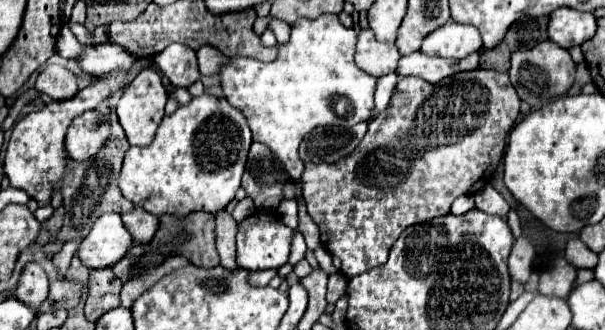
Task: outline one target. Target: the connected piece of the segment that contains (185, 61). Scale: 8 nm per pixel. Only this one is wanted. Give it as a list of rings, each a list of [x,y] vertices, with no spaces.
[[[181,43],[169,45],[165,51],[155,55],[153,61],[161,67],[165,77],[175,87],[189,87],[195,81],[199,81],[199,77],[201,77],[195,51],[191,47],[181,45]]]

